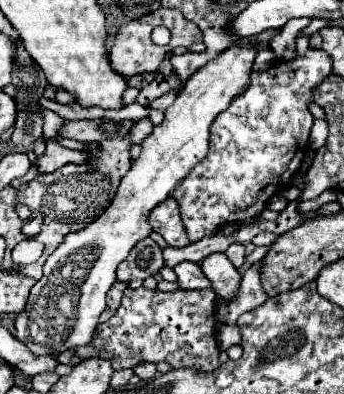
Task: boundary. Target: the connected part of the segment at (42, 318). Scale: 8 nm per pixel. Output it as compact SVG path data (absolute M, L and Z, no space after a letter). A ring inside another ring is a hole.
M248 37L212 59L186 81L184 91L166 109L162 125L154 127L152 135L144 139L142 153L124 175L110 207L86 229L70 233L48 257L42 279L36 281L26 309L16 317L16 339L28 341L28 347L52 347L52 343L62 343L62 351L90 343L98 317L106 309L106 291L116 281L116 267L128 257L136 241L150 235L148 213L206 157L208 129L218 113L226 111L230 101L250 85L252 63L258 49L260 45Z

